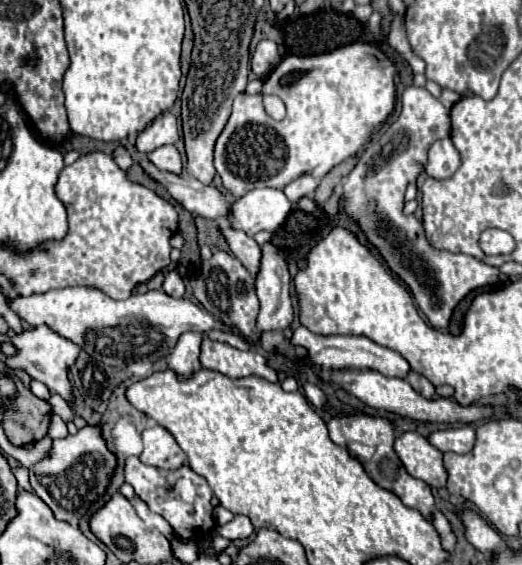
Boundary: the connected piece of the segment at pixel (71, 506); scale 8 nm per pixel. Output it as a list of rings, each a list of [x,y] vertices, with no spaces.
[[[86,424],[76,436],[52,440],[48,456],[30,466],[30,484],[34,492],[50,506],[58,520],[78,526],[88,508],[106,492],[116,470],[116,454],[102,436],[102,424]]]

